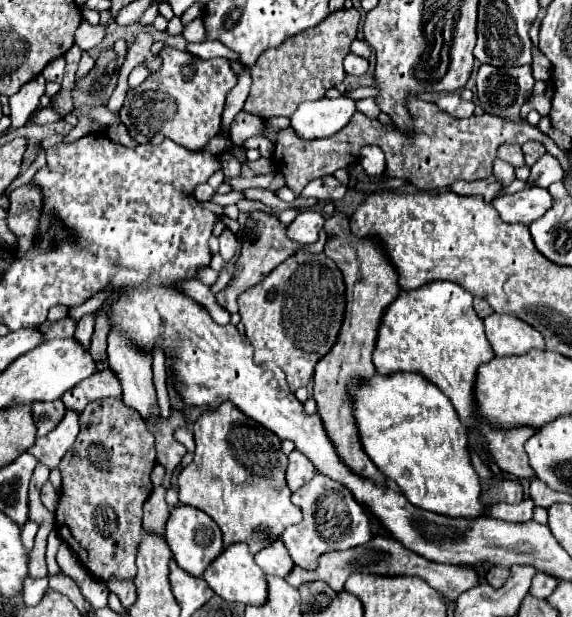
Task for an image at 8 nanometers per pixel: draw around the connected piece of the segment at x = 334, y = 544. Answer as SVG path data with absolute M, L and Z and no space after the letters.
M320 472L306 486L302 486L292 494L292 502L302 510L304 520L298 526L288 526L284 530L282 542L288 548L290 558L294 560L296 566L316 570L320 554L326 554L332 550L356 548L372 538L370 520L364 514L364 510L360 510L362 506L358 506L352 492L344 484Z

